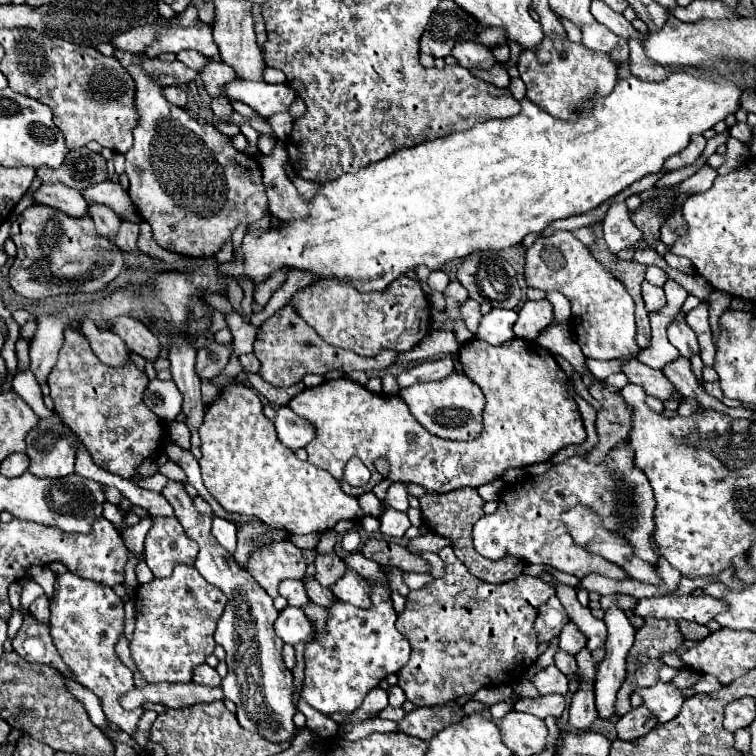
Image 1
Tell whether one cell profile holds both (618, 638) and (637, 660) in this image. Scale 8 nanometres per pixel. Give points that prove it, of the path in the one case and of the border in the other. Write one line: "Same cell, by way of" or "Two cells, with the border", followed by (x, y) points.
Two cells, with the border (616, 715), (617, 693), (623, 686), (627, 676), (627, 657), (634, 643), (636, 629)

